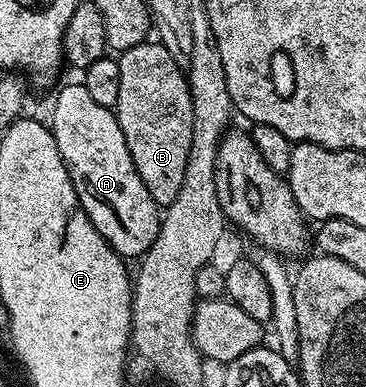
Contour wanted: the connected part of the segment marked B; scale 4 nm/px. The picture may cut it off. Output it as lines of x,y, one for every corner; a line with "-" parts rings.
146,41
120,52
117,64
119,101
115,114
119,129
123,129
127,153
131,153
143,185
147,185
147,193
151,193
158,208
164,209
179,197
183,173
187,173
187,157
191,157
193,110
189,81
159,41

